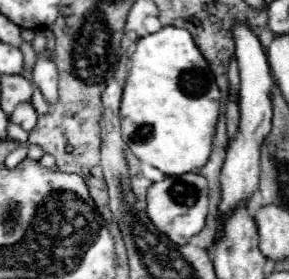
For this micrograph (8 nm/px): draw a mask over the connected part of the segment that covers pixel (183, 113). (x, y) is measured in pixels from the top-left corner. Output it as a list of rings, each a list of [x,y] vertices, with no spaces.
[[[163,27],[153,35],[145,35],[137,41],[131,55],[131,71],[125,81],[121,99],[121,131],[123,141],[137,159],[157,167],[165,175],[183,175],[201,169],[211,155],[211,141],[219,117],[221,93],[213,79],[213,73],[199,53],[189,31],[179,27]]]

